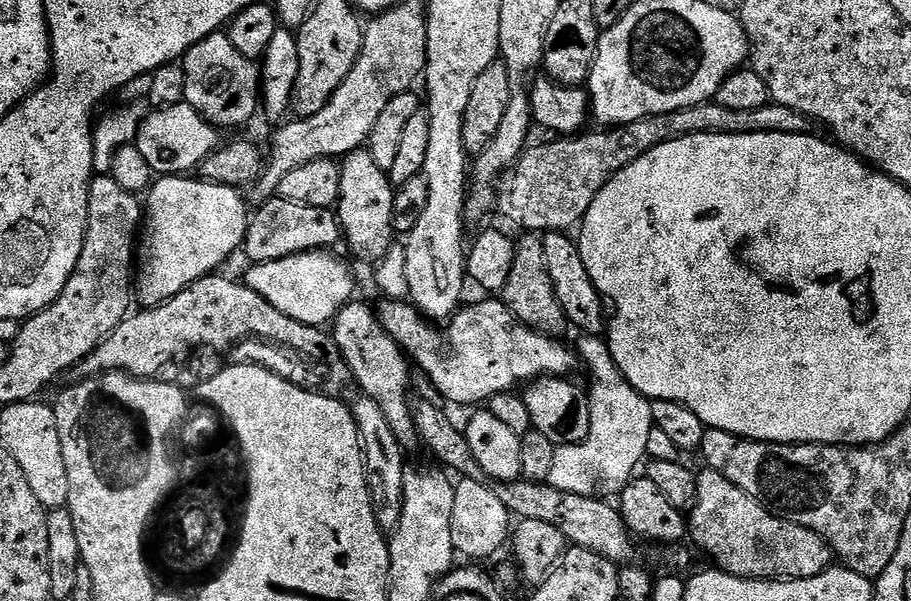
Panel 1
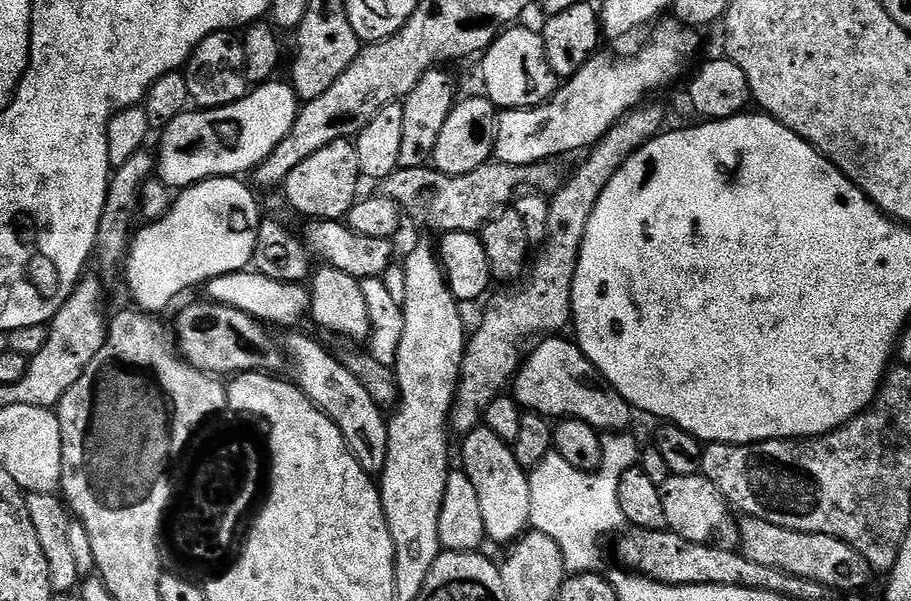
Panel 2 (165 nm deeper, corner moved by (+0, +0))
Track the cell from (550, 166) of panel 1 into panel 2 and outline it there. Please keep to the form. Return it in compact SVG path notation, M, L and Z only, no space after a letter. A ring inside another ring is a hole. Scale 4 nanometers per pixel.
M489 162L478 166L478 170L473 170L471 174L462 174L461 176L447 176L437 172L435 168L397 168L394 174L390 174L382 182L383 195L394 198L398 206L409 217L416 220L428 220L432 228L437 228L437 233L445 232L475 232L479 233L484 225L501 211L505 206L513 203L514 197L521 191L520 188L525 184L525 189L541 194L551 194L560 189L562 176L552 169L551 163L531 164L525 168L510 166L499 162Z

